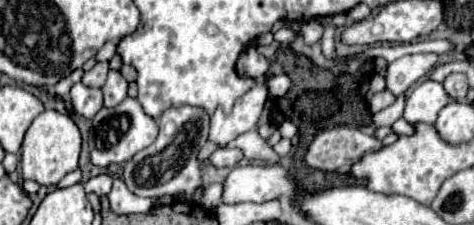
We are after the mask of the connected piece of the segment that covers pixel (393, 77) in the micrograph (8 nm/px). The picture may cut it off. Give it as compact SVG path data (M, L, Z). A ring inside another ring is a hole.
M427 53L427 55L405 55L385 69L385 79L387 79L387 89L393 95L399 95L407 91L413 83L421 79L421 75L429 75L439 61L437 53Z

